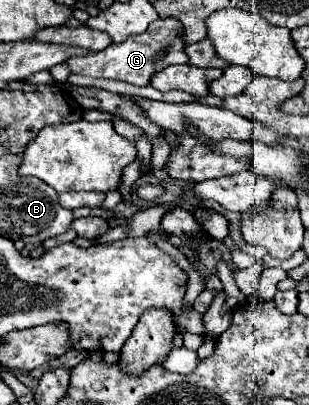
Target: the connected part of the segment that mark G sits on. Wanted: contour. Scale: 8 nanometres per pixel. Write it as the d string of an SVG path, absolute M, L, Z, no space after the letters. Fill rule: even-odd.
M175 16L159 18L153 24L149 24L149 28L145 32L129 36L121 44L109 44L105 50L95 52L93 56L69 58L67 66L73 74L91 76L91 78L111 78L111 80L129 82L135 86L147 86L159 70L163 70L171 64L187 64L189 62L189 58L183 50L185 42L181 40L181 34L183 34L183 24Z

